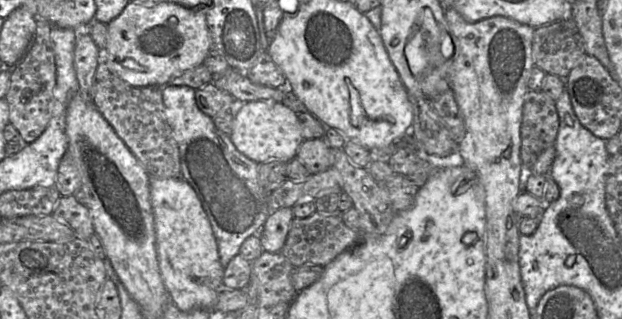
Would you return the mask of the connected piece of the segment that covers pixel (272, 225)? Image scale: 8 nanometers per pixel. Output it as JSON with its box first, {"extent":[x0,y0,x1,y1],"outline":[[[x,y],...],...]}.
{"extent":[259,207,293,253],"outline":[[[290,207],[271,212],[260,231],[259,237],[263,251],[277,253],[282,250],[293,218]]]}

